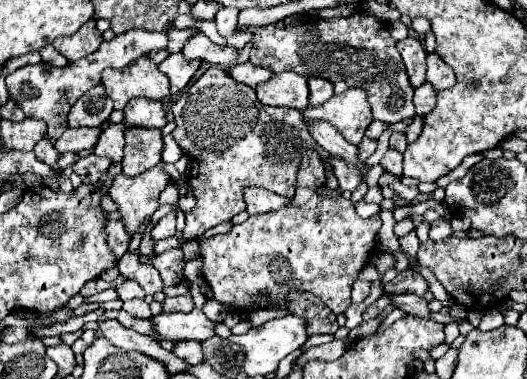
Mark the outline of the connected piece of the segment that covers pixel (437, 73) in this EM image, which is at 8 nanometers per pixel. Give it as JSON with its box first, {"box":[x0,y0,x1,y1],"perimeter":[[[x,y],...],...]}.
{"box":[427,53,455,91],"perimeter":[[[435,53],[427,55],[427,83],[431,83],[435,91],[443,91],[455,85],[455,73]]]}

